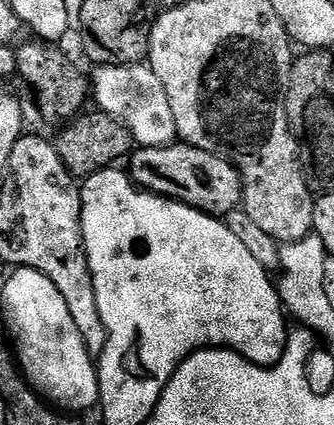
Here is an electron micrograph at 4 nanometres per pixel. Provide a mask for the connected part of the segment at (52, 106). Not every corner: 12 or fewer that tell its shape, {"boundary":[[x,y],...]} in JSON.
{"boundary":[[57,46],[17,48],[17,78],[50,123],[88,103],[88,79]]}

